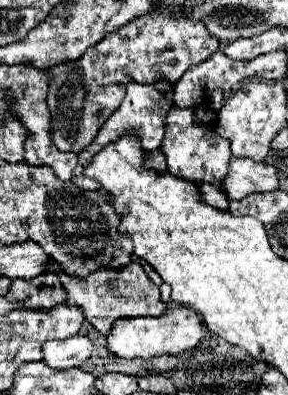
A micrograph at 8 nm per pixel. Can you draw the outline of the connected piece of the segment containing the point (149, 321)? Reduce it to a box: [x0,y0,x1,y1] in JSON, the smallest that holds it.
[107,304,207,358]

